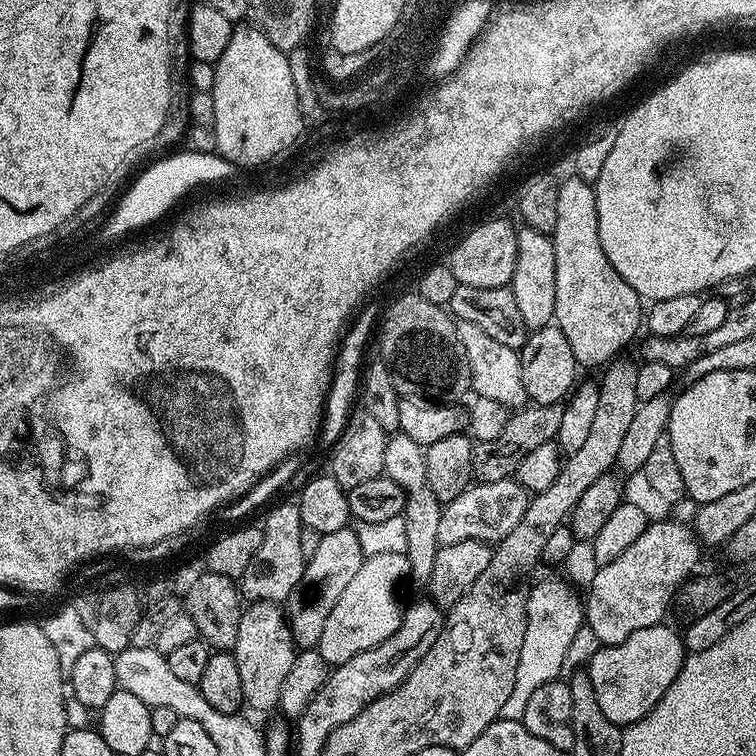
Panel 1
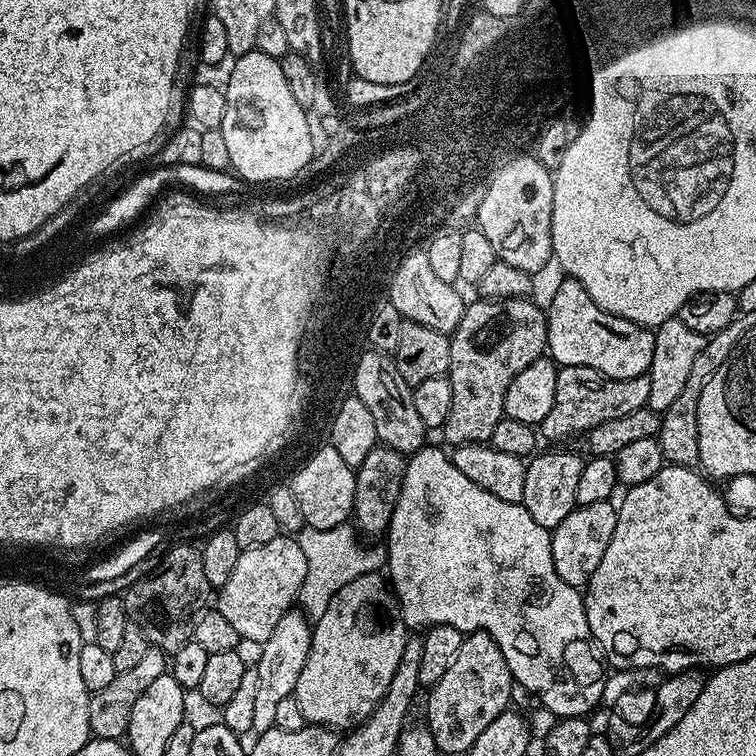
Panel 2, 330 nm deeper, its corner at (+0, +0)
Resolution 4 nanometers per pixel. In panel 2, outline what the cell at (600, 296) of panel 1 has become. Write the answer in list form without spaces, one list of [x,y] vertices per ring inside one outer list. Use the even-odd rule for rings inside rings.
[[[564,278],[553,290],[552,301],[546,304],[546,315],[546,352],[560,368],[586,366],[590,370],[598,370],[598,374],[603,376],[629,380],[645,375],[652,365],[655,331],[602,310],[602,306],[598,306],[598,302],[586,294],[586,286],[582,286],[582,282]]]

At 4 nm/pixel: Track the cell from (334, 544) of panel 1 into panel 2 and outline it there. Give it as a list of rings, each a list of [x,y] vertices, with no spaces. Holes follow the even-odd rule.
[[[289,610],[282,614],[278,626],[274,626],[274,634],[266,638],[266,642],[259,645],[260,657],[254,661],[258,674],[258,691],[254,694],[254,726],[252,732],[259,734],[276,727],[274,718],[277,707],[293,695],[298,686],[298,674],[302,674],[302,666],[306,666],[306,654],[310,654],[313,625],[303,611]]]

